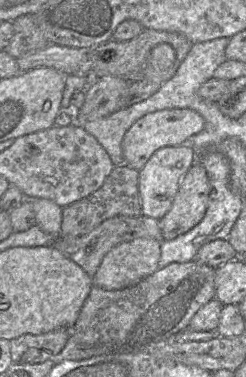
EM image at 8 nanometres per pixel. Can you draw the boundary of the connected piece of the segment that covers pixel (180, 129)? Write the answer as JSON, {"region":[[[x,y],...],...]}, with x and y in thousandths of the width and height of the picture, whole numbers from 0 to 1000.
{"region":[[[671,289],[561,316],[508,353],[496,371],[504,435],[565,454],[614,414],[667,390],[764,382],[768,369],[829,340],[825,310],[776,289]]]}

